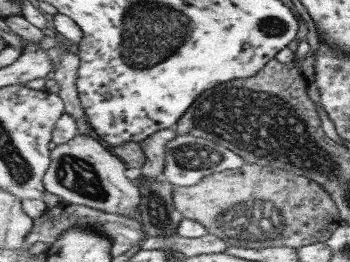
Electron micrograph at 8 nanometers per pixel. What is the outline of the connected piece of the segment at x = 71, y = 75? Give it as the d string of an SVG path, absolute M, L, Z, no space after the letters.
M65 51L61 55L56 55L54 79L59 85L59 96L65 102L66 113L71 113L77 119L81 135L96 137L79 97L79 86L77 85L79 69L81 69L79 54L75 55L70 51Z

